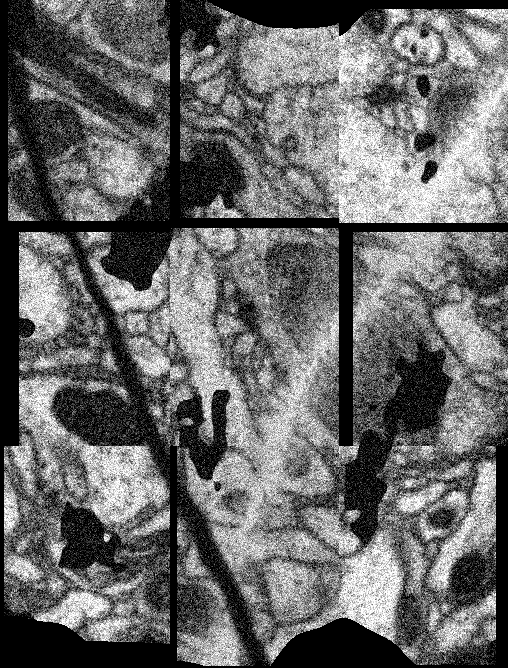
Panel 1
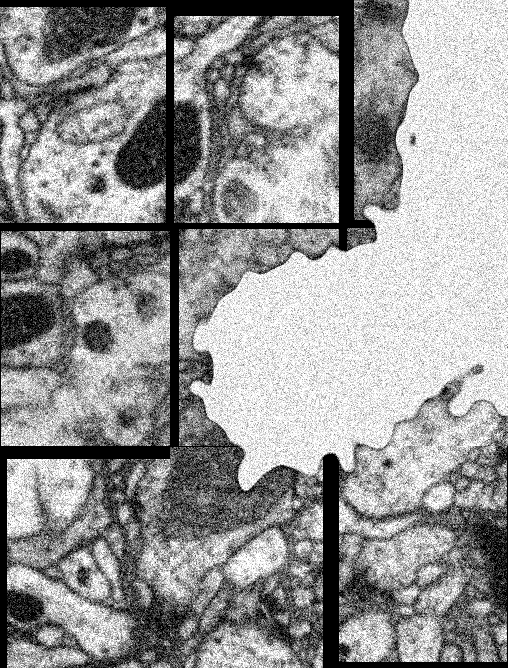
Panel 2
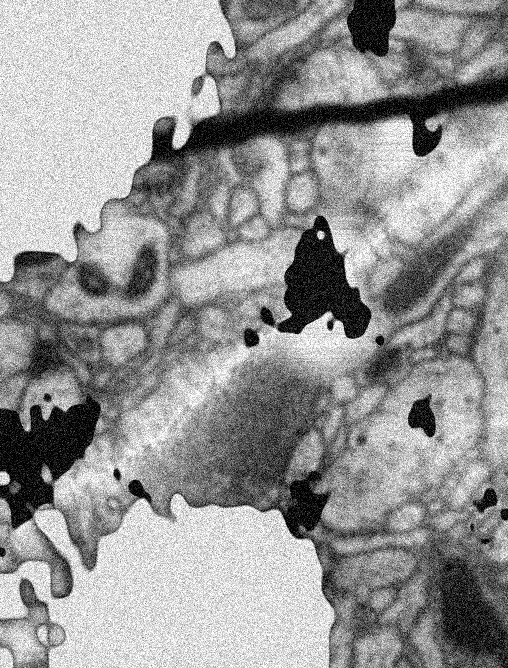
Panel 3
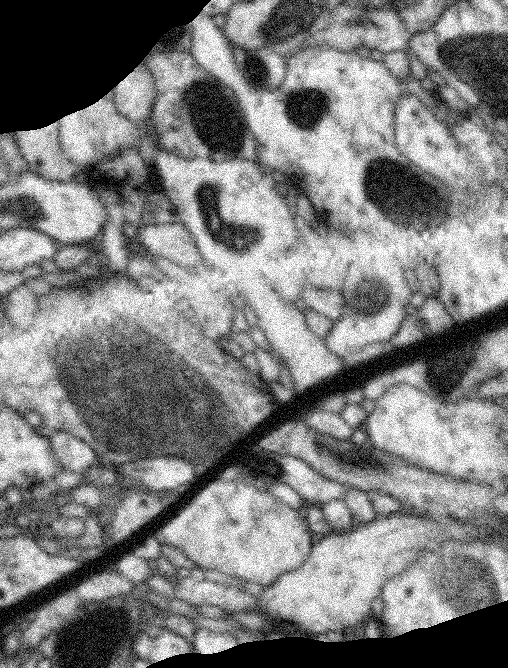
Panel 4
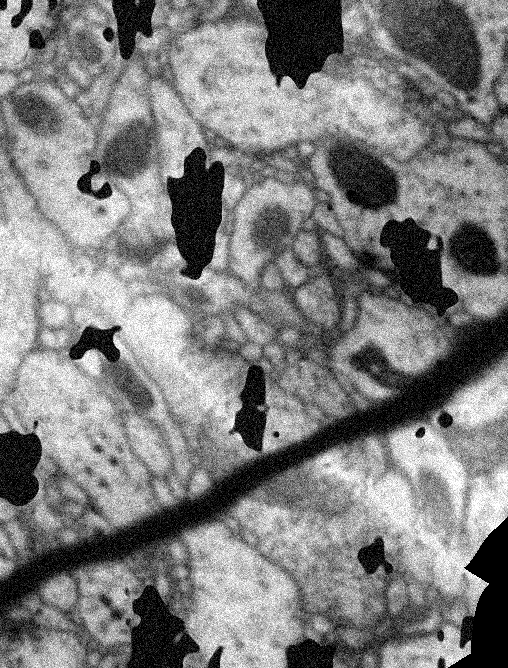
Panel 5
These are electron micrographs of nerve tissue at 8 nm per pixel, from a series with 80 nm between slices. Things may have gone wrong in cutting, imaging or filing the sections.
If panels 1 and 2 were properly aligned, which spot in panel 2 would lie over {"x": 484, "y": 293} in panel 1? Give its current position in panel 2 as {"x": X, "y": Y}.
{"x": 298, "y": 575}

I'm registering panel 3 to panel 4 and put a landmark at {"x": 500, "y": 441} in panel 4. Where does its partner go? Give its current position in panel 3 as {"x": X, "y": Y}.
{"x": 488, "y": 122}

